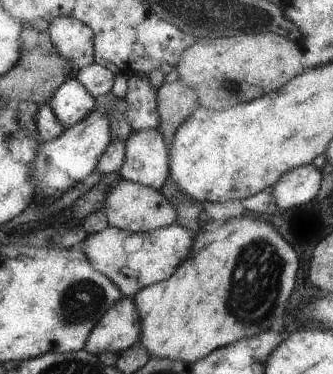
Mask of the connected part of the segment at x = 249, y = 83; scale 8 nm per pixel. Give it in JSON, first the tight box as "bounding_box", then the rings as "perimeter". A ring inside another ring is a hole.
{"bounding_box":[177,33,305,111],"perimeter":[[[277,33],[243,34],[222,38],[198,39],[181,53],[177,66],[178,79],[195,89],[199,103],[207,109],[223,111],[229,107],[268,93],[279,91],[293,77],[305,70],[301,44]]]}

